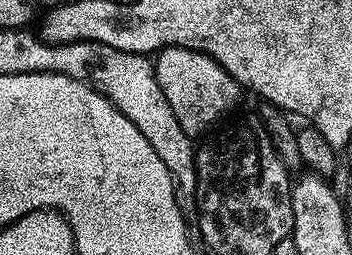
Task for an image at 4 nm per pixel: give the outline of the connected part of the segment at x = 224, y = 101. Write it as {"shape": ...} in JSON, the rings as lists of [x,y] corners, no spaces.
{"shape":[[[166,46],[154,60],[154,76],[172,107],[180,128],[196,138],[238,102],[242,87],[219,62],[205,51]]]}

